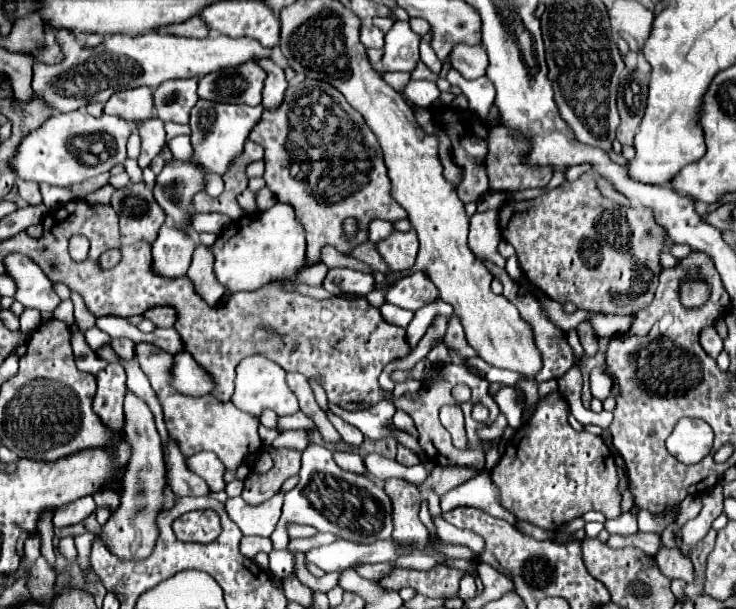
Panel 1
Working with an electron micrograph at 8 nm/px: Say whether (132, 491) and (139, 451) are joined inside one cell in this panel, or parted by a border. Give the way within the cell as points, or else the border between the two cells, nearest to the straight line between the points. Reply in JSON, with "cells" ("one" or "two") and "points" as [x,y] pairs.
{"cells":"one","points":[[134,471]]}

